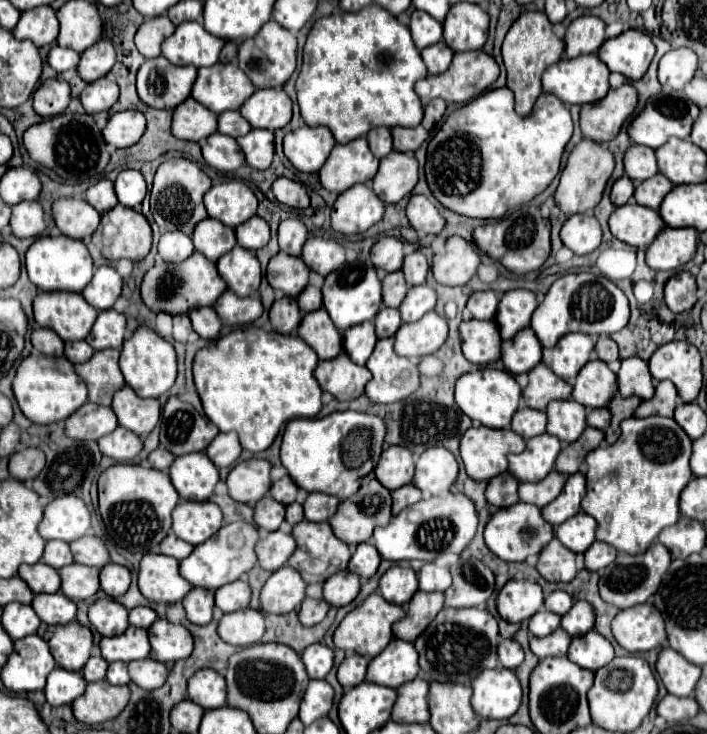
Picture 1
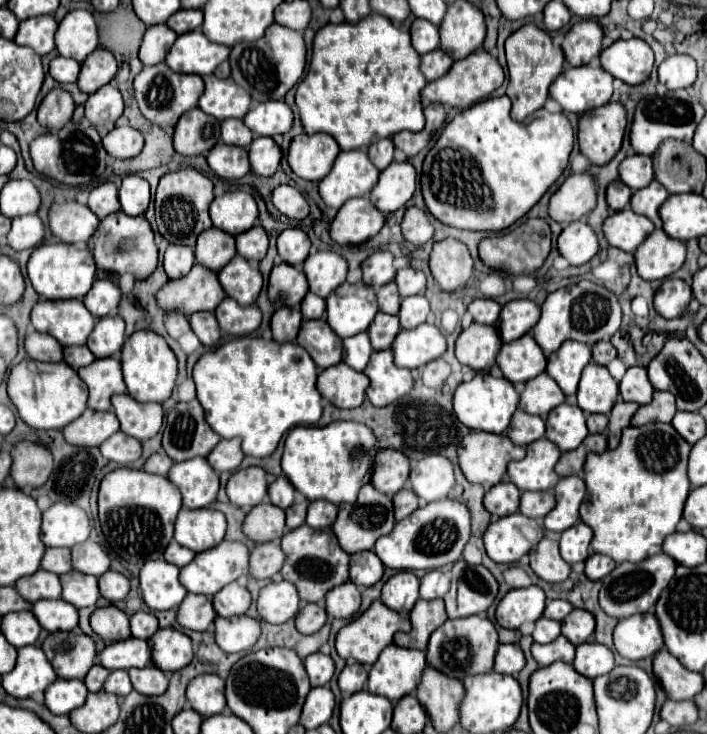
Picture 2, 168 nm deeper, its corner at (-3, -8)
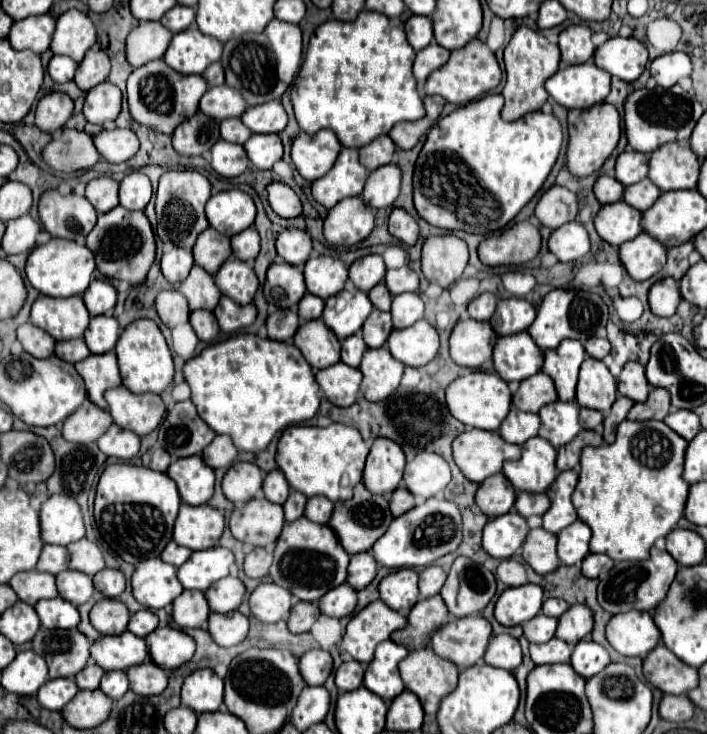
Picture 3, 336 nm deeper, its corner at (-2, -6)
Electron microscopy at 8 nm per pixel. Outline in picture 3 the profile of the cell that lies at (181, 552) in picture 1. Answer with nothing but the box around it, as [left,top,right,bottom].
[161,541,191,567]

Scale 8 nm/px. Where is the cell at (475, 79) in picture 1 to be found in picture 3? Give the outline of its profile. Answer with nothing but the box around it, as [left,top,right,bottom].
[425,39,501,105]

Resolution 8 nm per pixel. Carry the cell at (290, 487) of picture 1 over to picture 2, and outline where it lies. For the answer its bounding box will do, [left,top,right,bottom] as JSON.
[268,475,294,509]

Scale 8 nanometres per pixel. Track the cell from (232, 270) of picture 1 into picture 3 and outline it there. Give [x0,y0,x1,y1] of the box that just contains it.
[215,257,259,305]

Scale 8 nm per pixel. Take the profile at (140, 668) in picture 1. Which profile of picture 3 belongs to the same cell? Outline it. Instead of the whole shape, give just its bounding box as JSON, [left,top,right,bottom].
[127,661,169,697]

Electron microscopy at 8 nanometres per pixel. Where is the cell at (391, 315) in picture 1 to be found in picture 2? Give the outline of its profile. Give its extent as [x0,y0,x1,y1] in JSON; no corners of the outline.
[368,311,400,351]

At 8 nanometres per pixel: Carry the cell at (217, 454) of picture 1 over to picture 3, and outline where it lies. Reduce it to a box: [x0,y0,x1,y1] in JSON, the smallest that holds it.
[203,435,237,469]

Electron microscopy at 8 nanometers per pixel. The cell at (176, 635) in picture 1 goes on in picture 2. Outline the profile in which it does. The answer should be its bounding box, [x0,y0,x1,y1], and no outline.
[150,627,194,673]

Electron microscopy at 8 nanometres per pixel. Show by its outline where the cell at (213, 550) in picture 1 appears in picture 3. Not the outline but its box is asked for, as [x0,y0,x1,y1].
[177,547,235,591]

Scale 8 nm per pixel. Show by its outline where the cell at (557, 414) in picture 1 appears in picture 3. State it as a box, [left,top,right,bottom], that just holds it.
[539,401,579,447]

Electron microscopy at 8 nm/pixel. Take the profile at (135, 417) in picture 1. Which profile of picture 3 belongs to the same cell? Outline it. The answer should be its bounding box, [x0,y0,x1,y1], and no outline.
[105,385,165,437]

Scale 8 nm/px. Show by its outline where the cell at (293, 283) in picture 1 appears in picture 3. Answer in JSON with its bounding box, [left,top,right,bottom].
[265,261,307,309]

